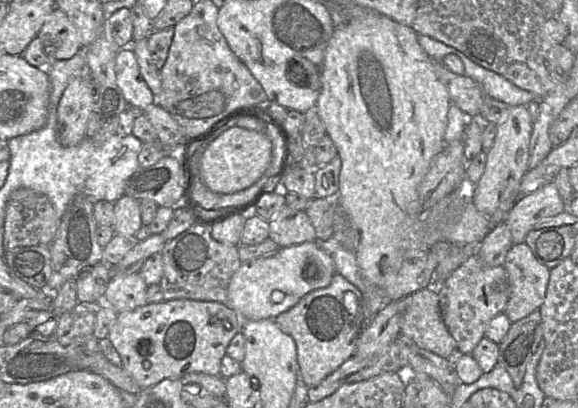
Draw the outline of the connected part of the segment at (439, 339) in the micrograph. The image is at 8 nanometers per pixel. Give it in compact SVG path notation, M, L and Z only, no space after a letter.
M427 287L402 298L405 302L405 309L402 314L400 335L412 339L419 347L431 351L443 358L454 359L458 356L457 343L449 333L439 306L439 295L437 287Z

